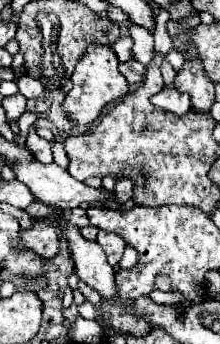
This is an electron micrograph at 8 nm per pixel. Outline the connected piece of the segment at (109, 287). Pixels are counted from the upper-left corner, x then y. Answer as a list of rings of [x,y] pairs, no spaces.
[[[66,225],[62,227],[62,235],[68,237],[70,251],[74,255],[76,273],[82,281],[86,281],[92,289],[100,293],[104,299],[118,299],[116,285],[114,285],[114,269],[106,261],[106,253],[96,241],[86,241],[78,227]]]

